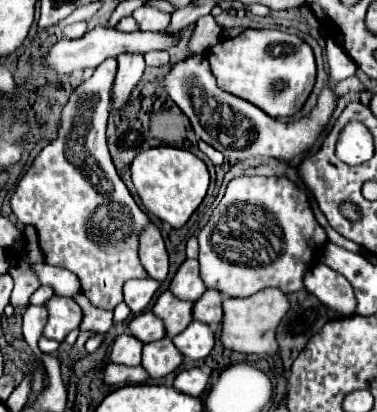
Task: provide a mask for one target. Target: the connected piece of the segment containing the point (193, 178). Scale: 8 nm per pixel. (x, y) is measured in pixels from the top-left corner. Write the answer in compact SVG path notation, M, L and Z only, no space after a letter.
M165 145L141 151L131 163L131 177L143 207L175 229L183 227L189 221L193 211L201 205L209 187L209 171L197 155Z

